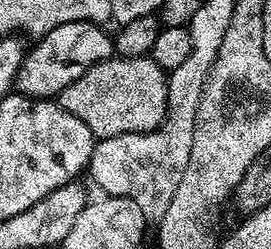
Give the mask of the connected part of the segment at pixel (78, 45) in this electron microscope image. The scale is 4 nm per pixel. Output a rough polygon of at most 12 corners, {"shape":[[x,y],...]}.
{"shape":[[89,20],[55,26],[28,51],[16,91],[60,97],[110,59],[115,40]]}

